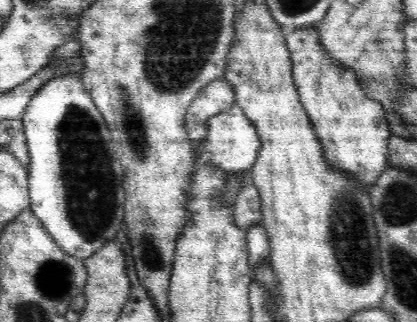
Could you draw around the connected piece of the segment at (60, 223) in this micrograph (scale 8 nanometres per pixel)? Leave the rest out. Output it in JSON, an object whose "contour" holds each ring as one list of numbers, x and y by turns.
{"contour":[[68,72,50,78,28,102,21,116,23,138,28,145,30,164,29,198,33,214,44,224,58,247,77,260,86,260,104,248,123,227,124,171,115,153,115,144,104,117,86,92,78,72]]}

